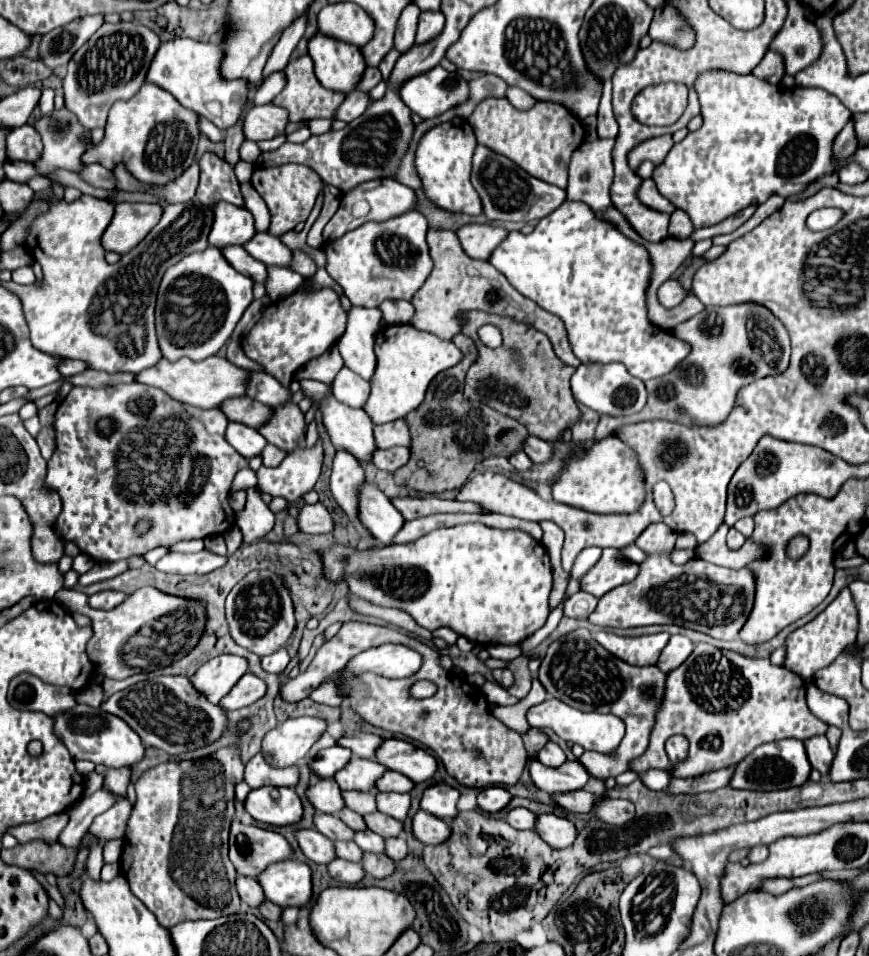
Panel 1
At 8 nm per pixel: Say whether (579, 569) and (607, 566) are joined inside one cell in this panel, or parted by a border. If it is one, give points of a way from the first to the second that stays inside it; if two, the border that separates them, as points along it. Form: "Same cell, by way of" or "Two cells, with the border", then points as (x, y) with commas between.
Two cells, with the border (580, 580), (600, 560), (600, 557), (603, 553), (603, 548)

